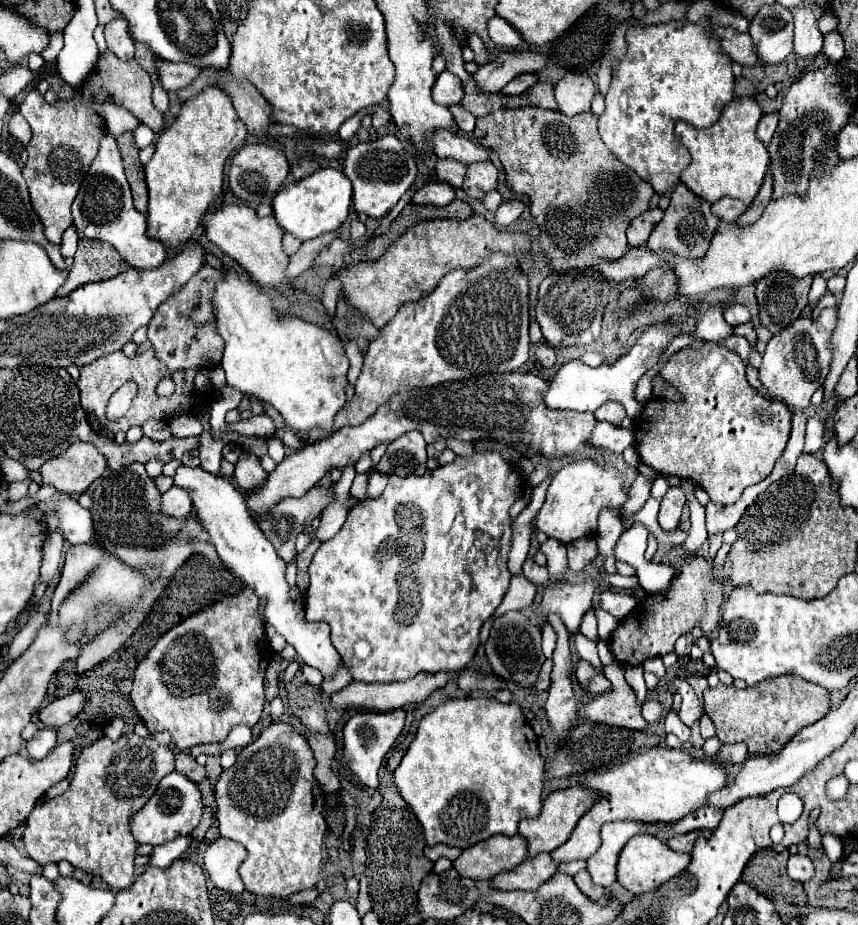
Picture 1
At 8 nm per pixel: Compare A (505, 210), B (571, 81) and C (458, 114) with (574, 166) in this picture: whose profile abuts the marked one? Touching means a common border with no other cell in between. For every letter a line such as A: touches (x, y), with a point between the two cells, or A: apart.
A: touches (525, 202)
B: touches (574, 115)
C: touches (474, 125)

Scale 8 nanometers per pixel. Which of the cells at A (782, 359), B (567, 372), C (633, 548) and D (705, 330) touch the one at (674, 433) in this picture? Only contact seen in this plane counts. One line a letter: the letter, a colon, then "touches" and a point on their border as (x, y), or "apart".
A: touches (776, 401)
B: touches (639, 413)
C: apart
D: touches (707, 340)

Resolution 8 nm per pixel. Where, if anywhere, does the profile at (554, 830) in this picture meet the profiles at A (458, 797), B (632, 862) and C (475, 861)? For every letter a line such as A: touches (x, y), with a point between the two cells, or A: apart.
A: touches (530, 818)
B: apart
C: touches (525, 843)

